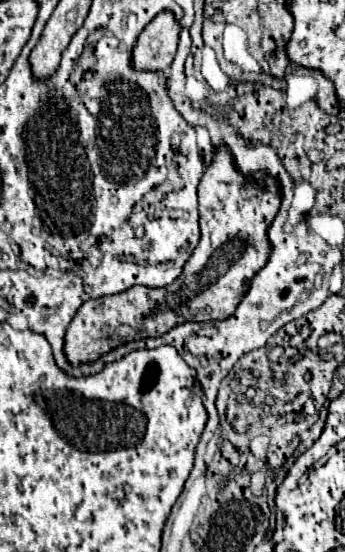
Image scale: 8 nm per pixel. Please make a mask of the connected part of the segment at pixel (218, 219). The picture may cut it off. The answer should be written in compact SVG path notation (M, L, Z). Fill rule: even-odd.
M220 148L200 180L198 200L202 236L196 250L184 264L182 274L166 288L132 286L126 292L84 302L64 336L64 354L72 366L96 362L100 356L130 342L130 338L140 340L162 336L186 320L222 320L236 310L242 292L234 288L222 292L222 274L230 274L230 270L260 270L266 264L266 228L270 226L280 206L276 184L272 178L266 180L264 190L246 184L244 178L236 172L230 152ZM124 326L128 326L128 332L134 334L126 336L126 330L122 334Z

